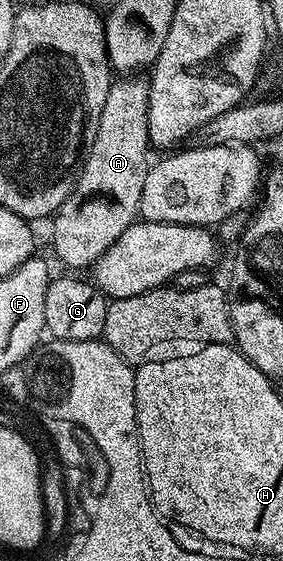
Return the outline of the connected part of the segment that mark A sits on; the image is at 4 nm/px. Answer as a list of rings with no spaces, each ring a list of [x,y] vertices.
[[[131,74],[119,78],[112,83],[109,94],[105,94],[105,106],[101,106],[101,118],[97,126],[97,134],[93,138],[93,146],[89,146],[89,154],[83,163],[83,169],[75,178],[75,188],[65,198],[53,217],[55,225],[51,228],[51,248],[55,256],[64,264],[64,269],[90,269],[125,234],[125,230],[136,223],[139,216],[141,189],[145,187],[145,174],[149,167],[149,83],[142,80],[142,75]]]

